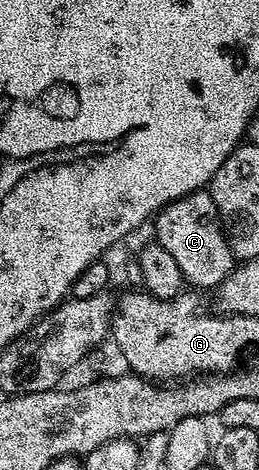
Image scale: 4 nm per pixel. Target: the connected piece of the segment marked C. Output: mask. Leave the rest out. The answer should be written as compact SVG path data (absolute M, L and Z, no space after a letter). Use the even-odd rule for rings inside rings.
M208 191L188 193L169 202L155 214L156 221L156 244L162 245L171 254L171 259L175 259L186 286L197 291L212 290L234 270L235 258L225 242L221 221L217 218L217 208Z

